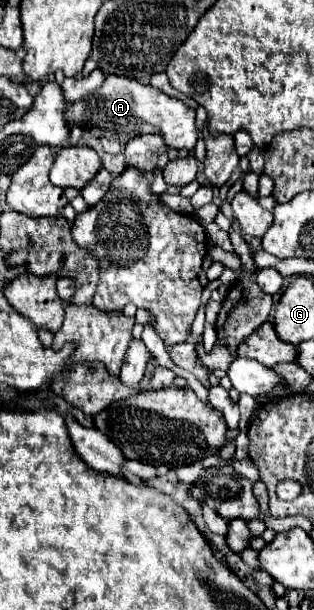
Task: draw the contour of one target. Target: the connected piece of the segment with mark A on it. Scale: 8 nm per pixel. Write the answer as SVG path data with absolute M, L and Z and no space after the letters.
M106 75L104 83L84 99L70 103L66 109L66 119L70 119L70 127L82 127L92 137L100 139L118 139L120 143L128 143L136 133L160 133L164 143L174 149L186 147L188 151L196 145L196 123L194 111L186 107L182 101L164 95L152 85L144 85L136 79L126 79L120 75Z

